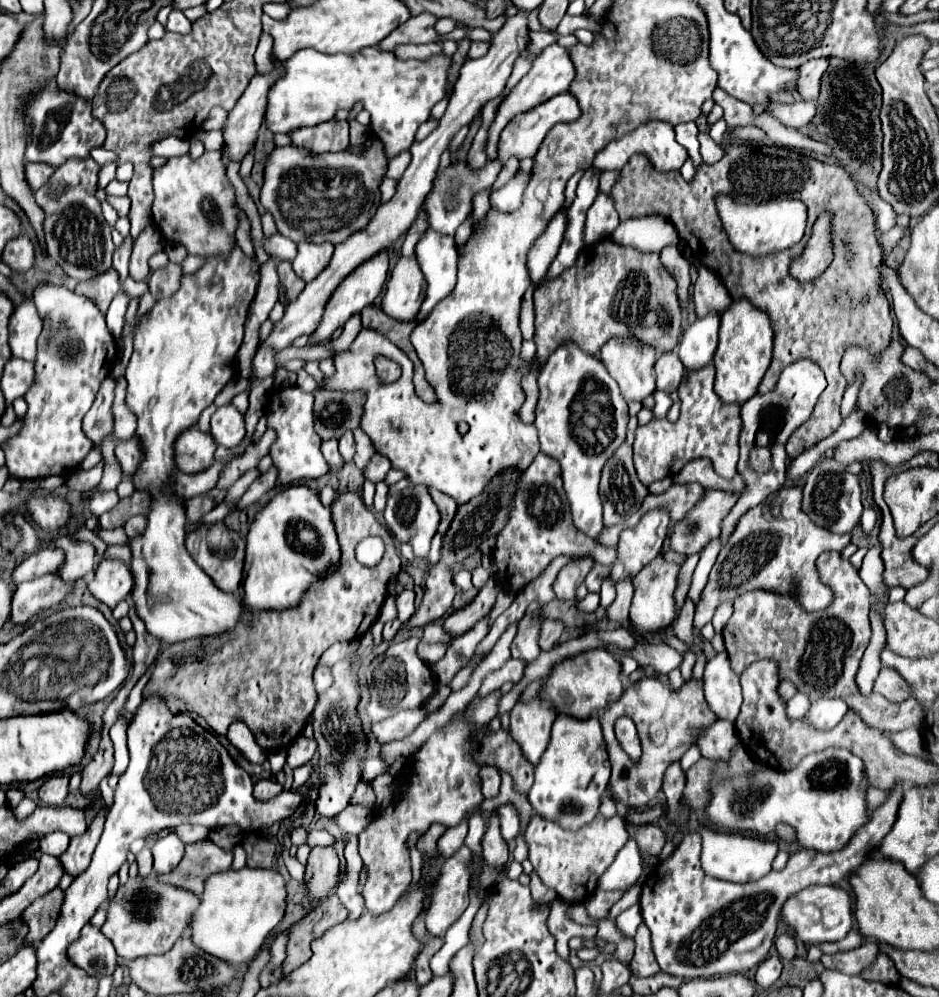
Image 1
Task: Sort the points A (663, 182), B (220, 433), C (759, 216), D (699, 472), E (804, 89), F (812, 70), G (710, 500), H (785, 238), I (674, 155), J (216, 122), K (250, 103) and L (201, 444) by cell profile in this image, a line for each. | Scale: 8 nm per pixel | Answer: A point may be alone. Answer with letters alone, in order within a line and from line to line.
A
B
C H
D
E F
G
I
J
K
L

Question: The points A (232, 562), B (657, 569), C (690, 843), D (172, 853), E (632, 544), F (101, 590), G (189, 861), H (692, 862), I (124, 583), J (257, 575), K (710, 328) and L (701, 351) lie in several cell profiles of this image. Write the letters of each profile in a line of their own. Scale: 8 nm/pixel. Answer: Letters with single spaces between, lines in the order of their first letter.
A
B
C H
D
E
F I
G
J
K L

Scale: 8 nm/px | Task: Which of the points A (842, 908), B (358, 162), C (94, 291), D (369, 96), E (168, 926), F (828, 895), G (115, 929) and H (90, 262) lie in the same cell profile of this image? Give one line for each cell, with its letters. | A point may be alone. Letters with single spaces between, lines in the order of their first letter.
A F
B
C
D
E G
H

